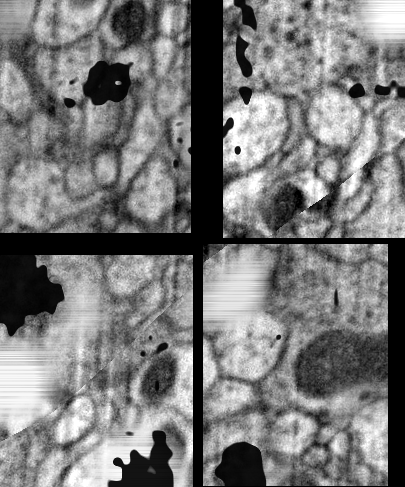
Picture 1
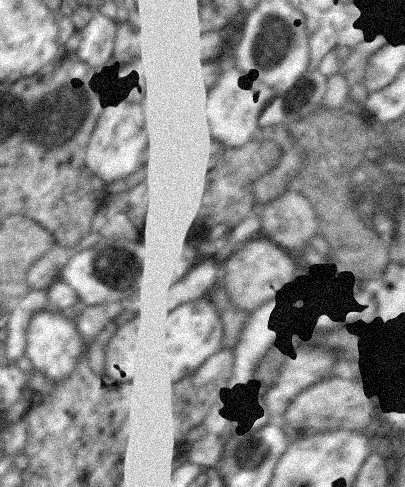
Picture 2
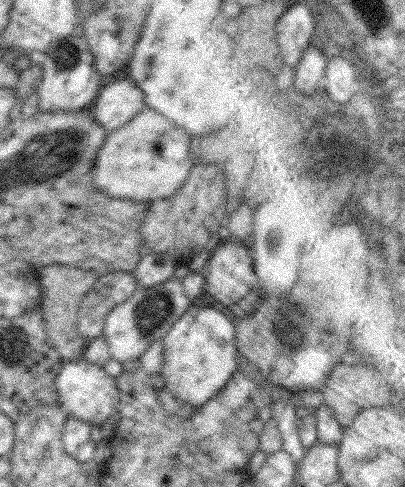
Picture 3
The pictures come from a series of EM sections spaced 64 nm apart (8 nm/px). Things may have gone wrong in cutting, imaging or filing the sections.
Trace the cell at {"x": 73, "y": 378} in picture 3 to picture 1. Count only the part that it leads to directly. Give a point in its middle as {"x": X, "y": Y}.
{"x": 332, "y": 115}

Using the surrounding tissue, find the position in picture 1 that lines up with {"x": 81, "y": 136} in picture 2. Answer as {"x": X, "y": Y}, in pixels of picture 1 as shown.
{"x": 298, "y": 345}

